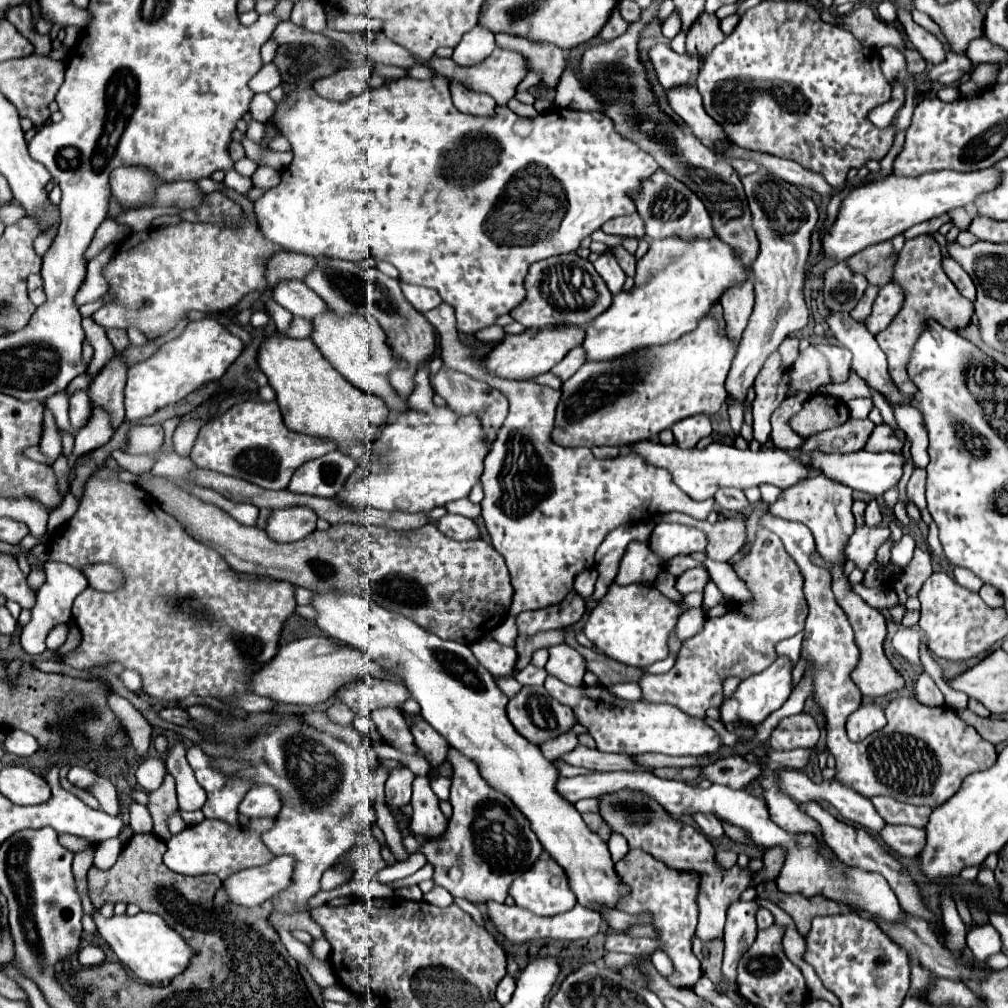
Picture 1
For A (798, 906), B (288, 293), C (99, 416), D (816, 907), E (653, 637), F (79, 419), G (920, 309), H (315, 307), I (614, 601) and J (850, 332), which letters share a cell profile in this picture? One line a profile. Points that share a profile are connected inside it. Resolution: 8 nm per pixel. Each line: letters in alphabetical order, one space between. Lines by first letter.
A D
B H
C
E I
F
G
J

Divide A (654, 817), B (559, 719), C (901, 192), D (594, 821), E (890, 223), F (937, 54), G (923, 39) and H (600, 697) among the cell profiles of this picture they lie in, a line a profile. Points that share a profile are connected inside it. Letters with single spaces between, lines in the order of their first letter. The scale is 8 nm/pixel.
A
B
C E
D
F G
H

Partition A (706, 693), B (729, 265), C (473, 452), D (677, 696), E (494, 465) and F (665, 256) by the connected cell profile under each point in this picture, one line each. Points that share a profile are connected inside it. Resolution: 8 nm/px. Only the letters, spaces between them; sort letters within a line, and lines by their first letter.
A D
B F
C
E

